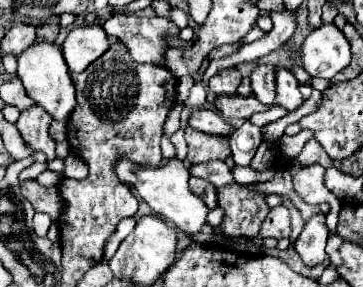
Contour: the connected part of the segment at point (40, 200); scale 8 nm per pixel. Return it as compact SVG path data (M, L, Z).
M25 180L21 182L23 198L29 200L35 208L35 212L45 212L51 216L51 220L59 220L63 214L63 198L59 196L57 186L41 186L37 180Z

